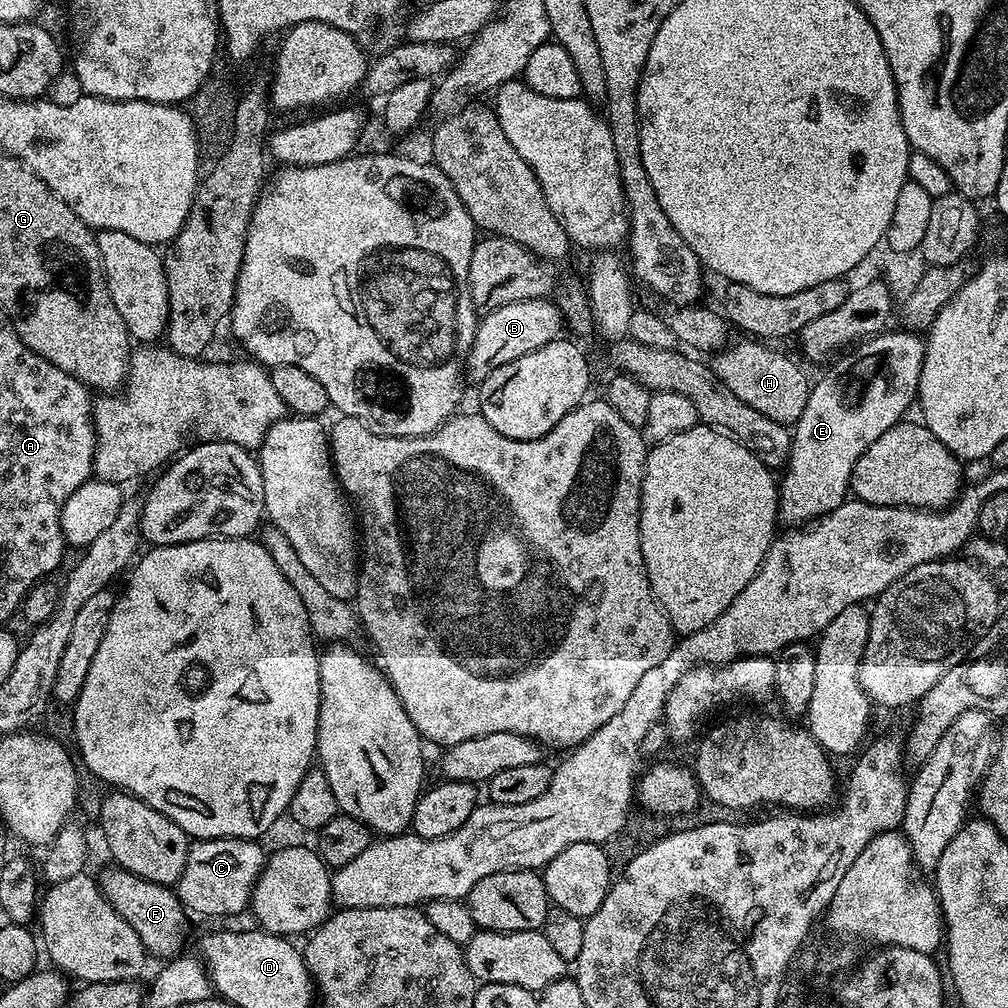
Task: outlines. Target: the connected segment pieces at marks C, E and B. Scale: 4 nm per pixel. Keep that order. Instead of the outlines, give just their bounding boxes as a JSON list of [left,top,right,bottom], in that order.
[[174,838,266,916],[778,330,925,526],[466,300,565,382]]

